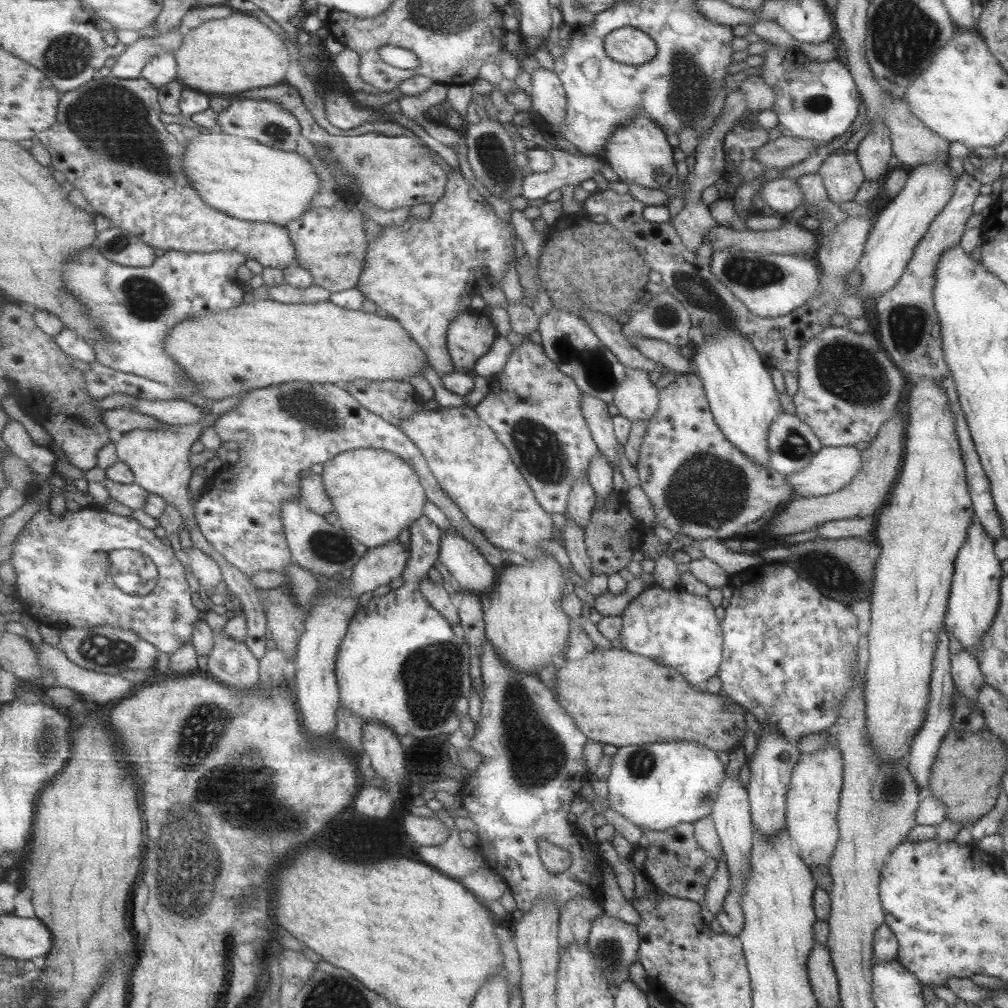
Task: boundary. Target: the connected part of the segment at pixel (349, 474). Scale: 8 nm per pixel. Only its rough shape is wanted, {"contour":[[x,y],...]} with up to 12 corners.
{"contour":[[349,450],[323,475],[343,530],[370,549],[425,515],[400,454]]}

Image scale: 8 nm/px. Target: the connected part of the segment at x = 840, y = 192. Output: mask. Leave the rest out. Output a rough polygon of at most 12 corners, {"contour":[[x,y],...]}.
{"contour":[[855,151],[819,168],[829,199],[854,201],[867,180]]}

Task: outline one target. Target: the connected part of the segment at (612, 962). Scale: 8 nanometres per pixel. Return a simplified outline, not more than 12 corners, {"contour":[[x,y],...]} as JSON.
{"contour":[[606,914],[587,940],[601,973],[617,988],[639,961],[635,924]]}

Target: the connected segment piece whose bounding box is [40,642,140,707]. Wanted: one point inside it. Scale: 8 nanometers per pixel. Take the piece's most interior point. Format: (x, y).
(97, 688)

